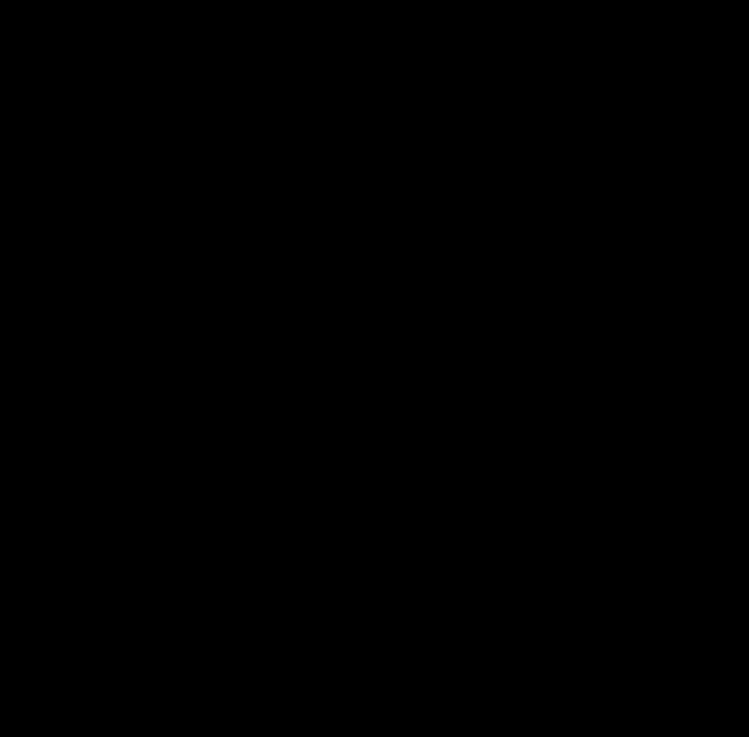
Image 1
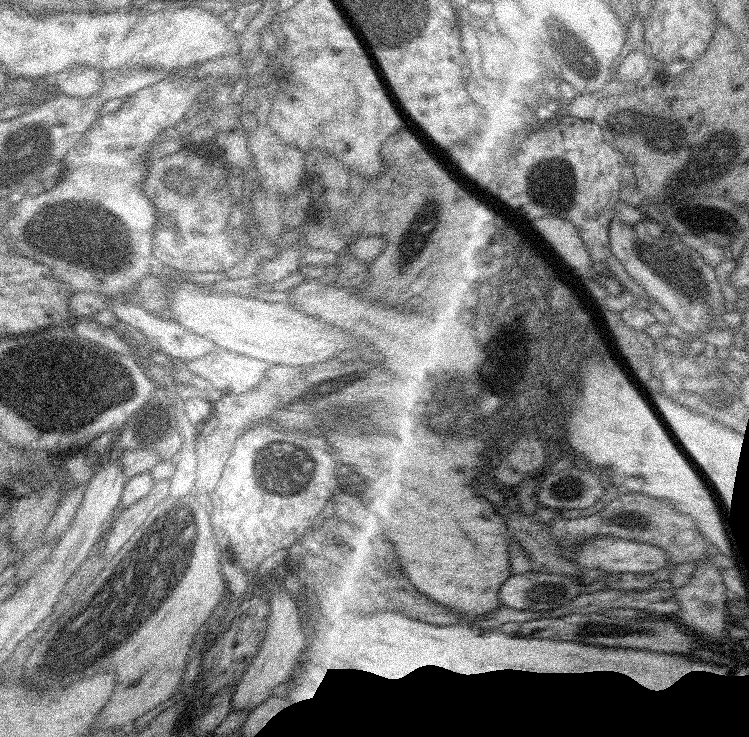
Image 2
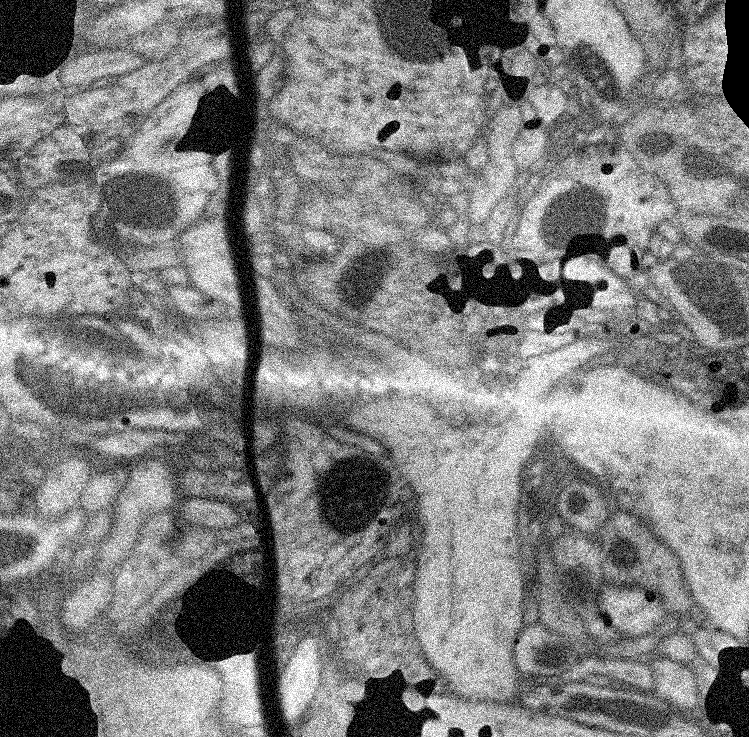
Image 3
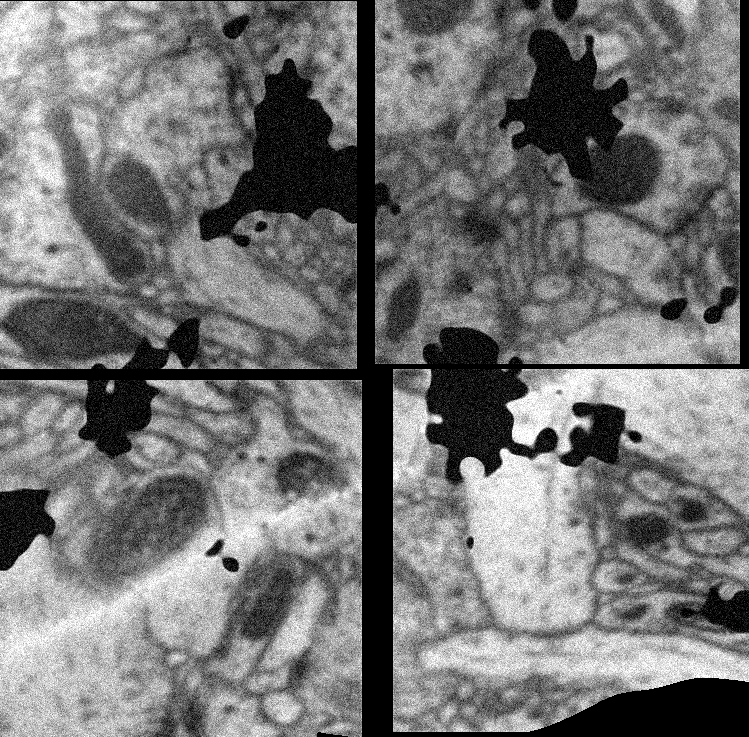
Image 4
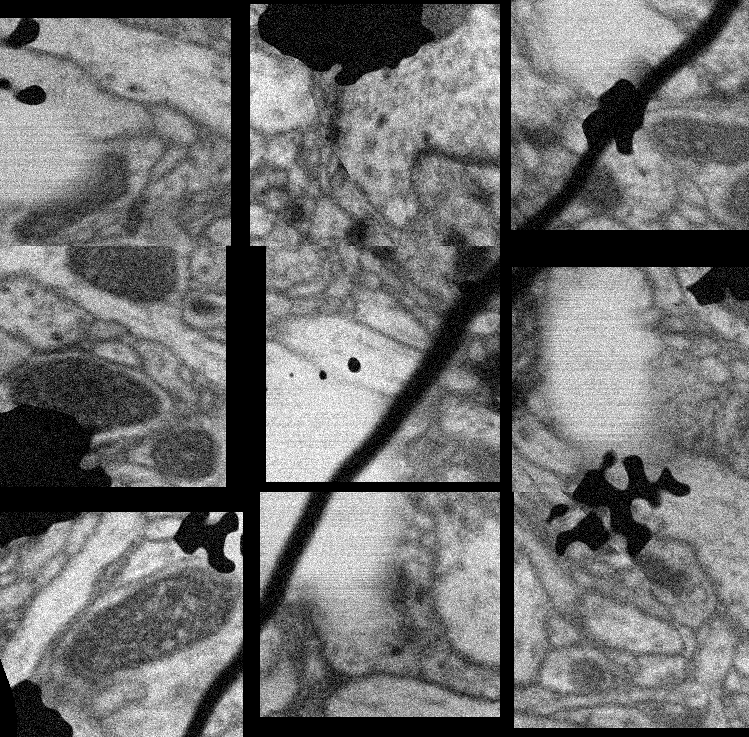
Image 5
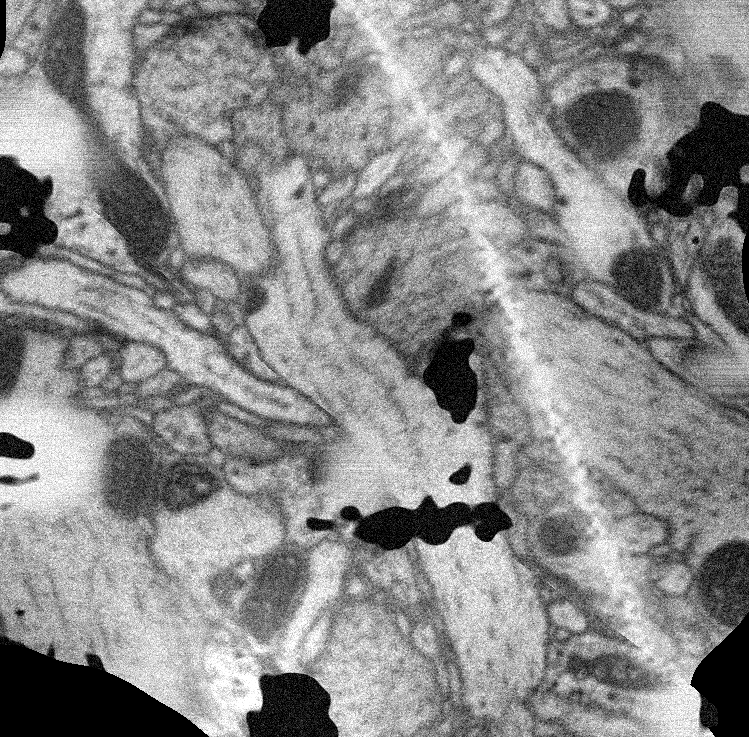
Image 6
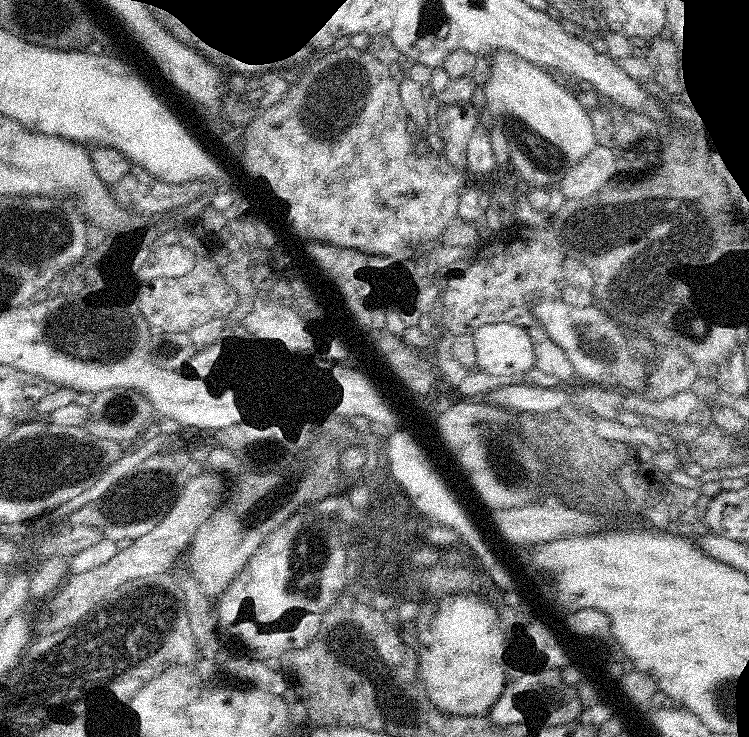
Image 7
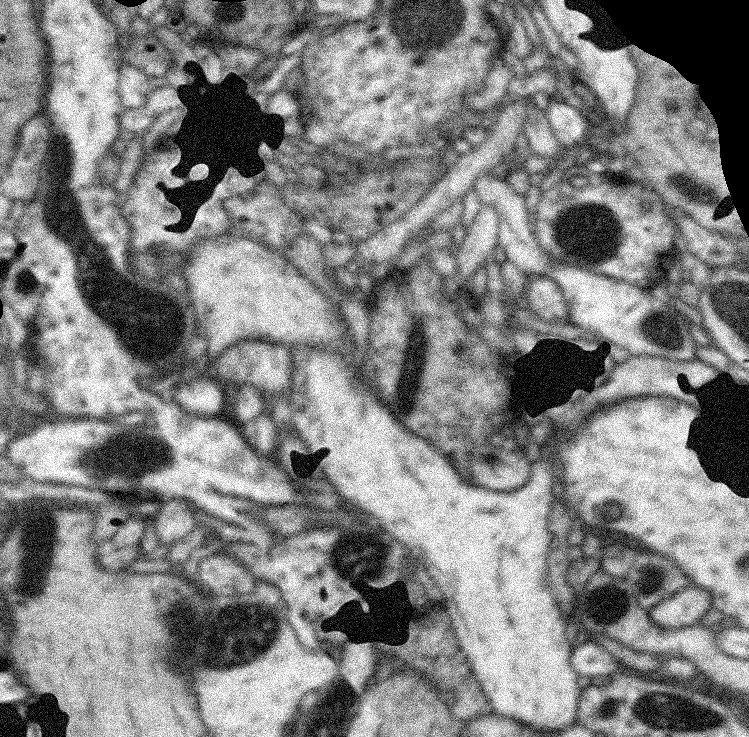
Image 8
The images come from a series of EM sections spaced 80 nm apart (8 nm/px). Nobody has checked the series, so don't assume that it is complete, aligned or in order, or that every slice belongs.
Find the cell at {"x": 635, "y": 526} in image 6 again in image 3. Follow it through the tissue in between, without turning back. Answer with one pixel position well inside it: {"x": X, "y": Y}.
{"x": 630, "y": 612}

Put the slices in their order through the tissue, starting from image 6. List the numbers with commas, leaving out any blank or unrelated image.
6, 8, 4, 3, 2, 5, 7

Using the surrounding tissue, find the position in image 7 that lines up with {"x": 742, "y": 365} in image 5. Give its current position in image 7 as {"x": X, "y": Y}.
{"x": 635, "y": 422}

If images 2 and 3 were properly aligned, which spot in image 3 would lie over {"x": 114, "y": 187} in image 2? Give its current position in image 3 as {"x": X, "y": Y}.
{"x": 178, "y": 158}

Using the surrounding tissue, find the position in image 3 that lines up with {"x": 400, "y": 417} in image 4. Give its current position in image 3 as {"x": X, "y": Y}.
{"x": 398, "y": 415}

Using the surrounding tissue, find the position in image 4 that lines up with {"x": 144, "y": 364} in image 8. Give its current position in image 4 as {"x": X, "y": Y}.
{"x": 113, "y": 288}

